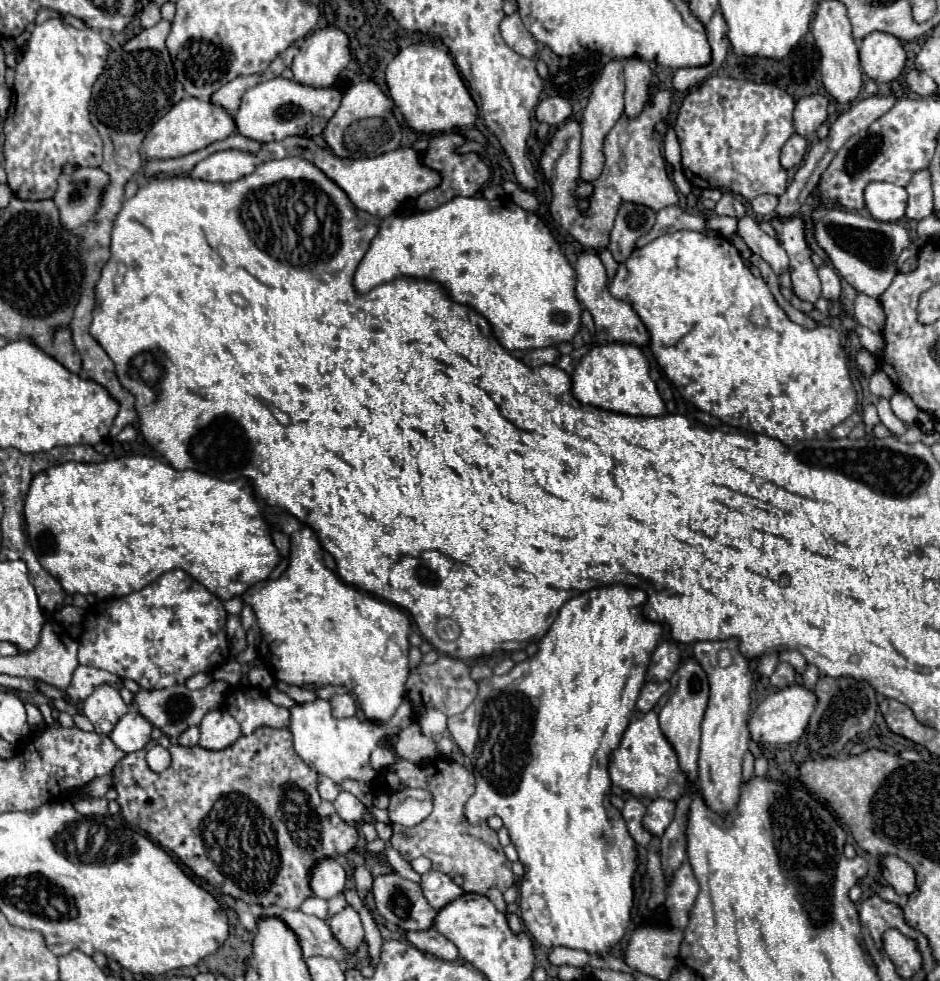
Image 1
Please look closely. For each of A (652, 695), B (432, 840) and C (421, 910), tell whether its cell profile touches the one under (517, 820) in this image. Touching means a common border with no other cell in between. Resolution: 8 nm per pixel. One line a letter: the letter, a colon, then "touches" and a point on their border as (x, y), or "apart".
A: touches (637, 698)
B: touches (474, 784)
C: apart

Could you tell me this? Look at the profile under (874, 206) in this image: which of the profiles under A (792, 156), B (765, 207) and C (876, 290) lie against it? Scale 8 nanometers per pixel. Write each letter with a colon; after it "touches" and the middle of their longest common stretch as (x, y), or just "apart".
A: apart
B: apart
C: touches (880, 219)

